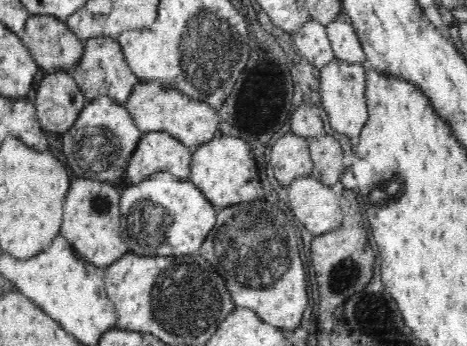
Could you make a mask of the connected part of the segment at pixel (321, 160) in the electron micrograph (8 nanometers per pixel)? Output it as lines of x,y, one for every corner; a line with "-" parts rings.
320,134
307,139
313,171
310,176
322,184
338,189
342,169
342,152
340,144
331,135

